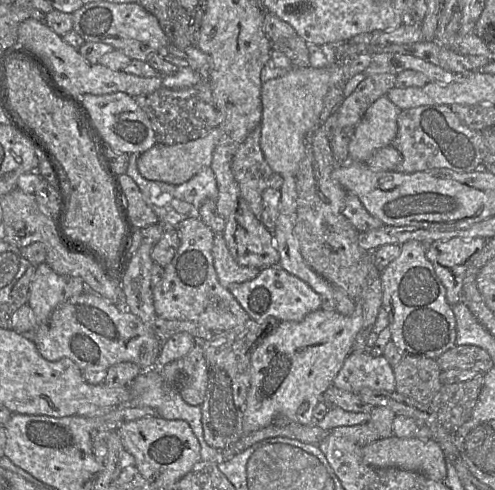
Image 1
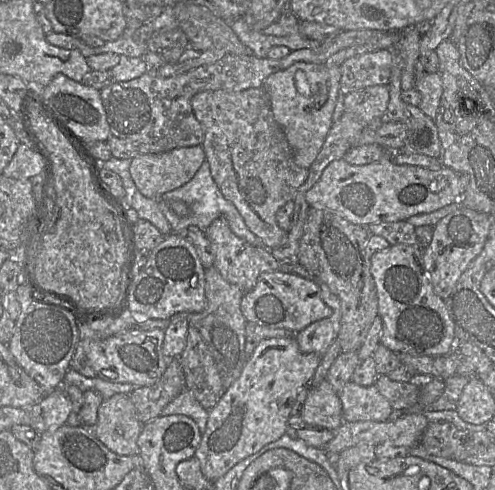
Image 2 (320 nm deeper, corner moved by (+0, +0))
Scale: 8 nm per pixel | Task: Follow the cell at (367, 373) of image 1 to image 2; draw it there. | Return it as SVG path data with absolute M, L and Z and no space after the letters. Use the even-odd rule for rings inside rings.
M349 381L338 392L338 396L343 407L343 420L346 422L385 422L393 411L375 384L361 386Z

